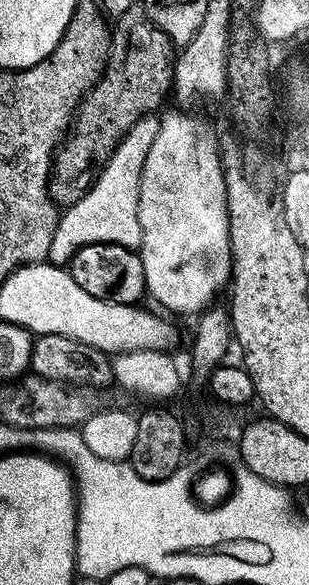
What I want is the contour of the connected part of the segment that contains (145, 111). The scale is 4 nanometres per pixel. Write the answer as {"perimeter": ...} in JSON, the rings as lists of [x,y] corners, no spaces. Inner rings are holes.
{"perimeter":[[[150,26],[147,29],[147,32],[127,34],[126,56],[122,56],[118,42],[111,43],[110,57],[102,77],[78,103],[76,119],[52,161],[48,187],[50,198],[56,205],[69,206],[81,199],[84,189],[101,172],[136,122],[157,113],[166,95],[167,98],[171,95],[176,46],[159,28]]]}

